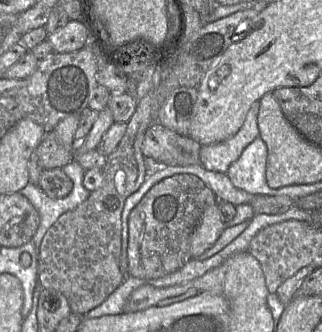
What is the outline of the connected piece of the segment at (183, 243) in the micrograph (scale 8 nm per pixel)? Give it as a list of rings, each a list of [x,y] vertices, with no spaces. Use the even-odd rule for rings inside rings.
[[[177,174],[154,185],[131,211],[128,220],[128,275],[159,279],[191,259],[191,236],[204,211],[219,202],[213,191],[195,175]]]

